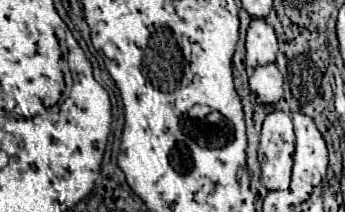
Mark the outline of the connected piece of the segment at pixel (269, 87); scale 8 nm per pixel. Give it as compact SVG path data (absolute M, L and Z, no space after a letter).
M274 63L260 65L250 75L250 91L260 103L276 103L282 97L282 75Z

